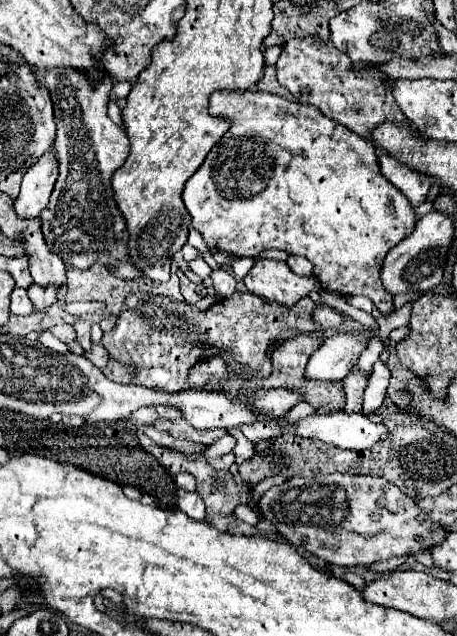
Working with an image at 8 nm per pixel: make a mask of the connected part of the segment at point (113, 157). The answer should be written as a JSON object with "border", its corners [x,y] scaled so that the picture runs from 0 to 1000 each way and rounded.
{"border":[[[171,112],[74,115],[92,118],[92,134],[109,137],[118,190],[127,197],[118,231],[131,256],[131,275],[109,307],[109,319],[88,338],[96,376],[105,388],[158,420],[254,420],[263,410],[280,407],[284,369],[276,347],[249,316],[241,281],[284,244],[284,222],[271,203],[249,197],[232,181],[245,124],[232,118],[232,131],[197,143],[197,131],[188,131]]]}

